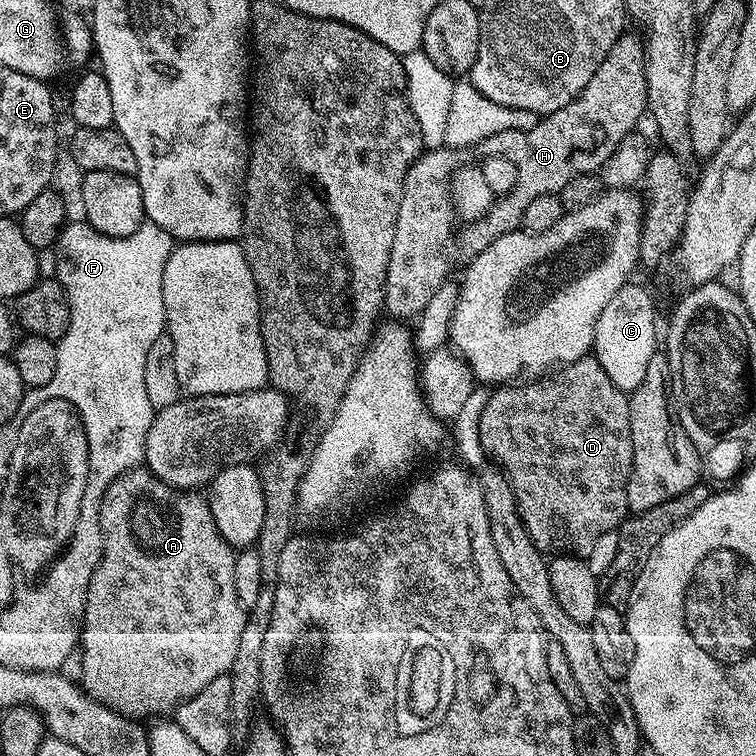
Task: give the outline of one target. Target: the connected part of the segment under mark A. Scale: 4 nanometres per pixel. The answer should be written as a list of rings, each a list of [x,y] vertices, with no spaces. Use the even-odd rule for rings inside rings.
[[[137,466],[129,472],[123,472],[106,490],[100,503],[100,533],[104,536],[104,553],[90,578],[90,586],[84,603],[82,631],[78,636],[78,644],[84,653],[80,656],[79,683],[92,700],[112,708],[120,715],[129,718],[152,716],[160,718],[165,714],[175,713],[177,706],[189,700],[198,690],[206,690],[210,682],[219,676],[227,676],[232,671],[234,654],[238,654],[238,642],[242,638],[242,630],[246,623],[246,609],[238,602],[238,594],[234,594],[234,562],[236,552],[218,534],[218,526],[210,514],[207,499],[196,490],[173,490],[163,484],[147,467]]]

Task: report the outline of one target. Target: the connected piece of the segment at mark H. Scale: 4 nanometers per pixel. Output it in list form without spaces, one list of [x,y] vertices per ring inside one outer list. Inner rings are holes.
[[[625,32],[614,42],[582,93],[566,106],[541,117],[532,130],[503,131],[492,136],[490,142],[479,145],[481,157],[500,155],[512,158],[516,167],[516,184],[511,192],[495,201],[481,220],[464,228],[460,252],[465,261],[472,261],[486,250],[486,246],[517,231],[523,225],[526,206],[530,206],[534,198],[555,196],[574,177],[597,173],[622,138],[635,131],[641,116],[643,118],[647,111],[647,102],[643,39]]]

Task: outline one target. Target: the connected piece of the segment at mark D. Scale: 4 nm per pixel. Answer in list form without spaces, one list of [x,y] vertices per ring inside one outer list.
[[[592,354],[531,382],[497,387],[489,395],[478,422],[480,444],[501,464],[497,465],[512,487],[520,520],[537,548],[552,554],[583,553],[602,534],[617,531],[629,515],[628,479],[634,458],[629,399],[629,393],[610,382]]]

